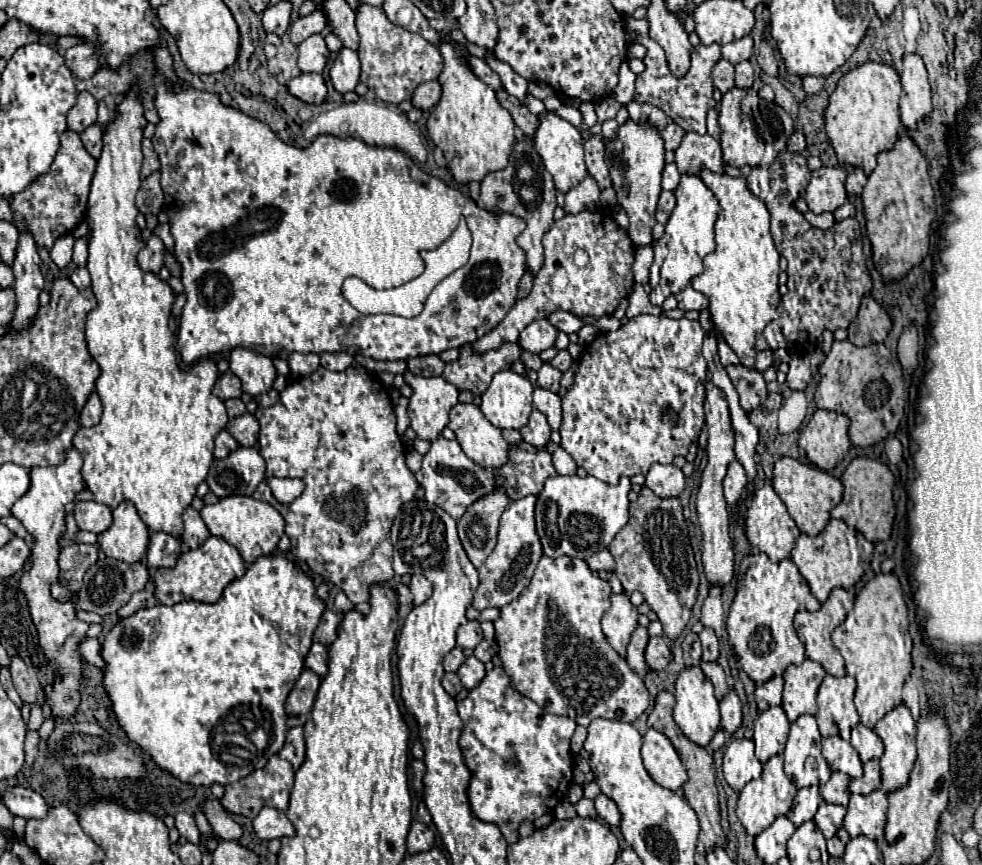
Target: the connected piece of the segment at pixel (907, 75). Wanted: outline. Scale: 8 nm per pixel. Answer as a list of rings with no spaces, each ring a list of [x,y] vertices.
[[[917,54],[903,56],[901,66],[901,122],[905,128],[915,128],[921,118],[931,112],[931,90],[927,82],[927,70],[923,58]]]

